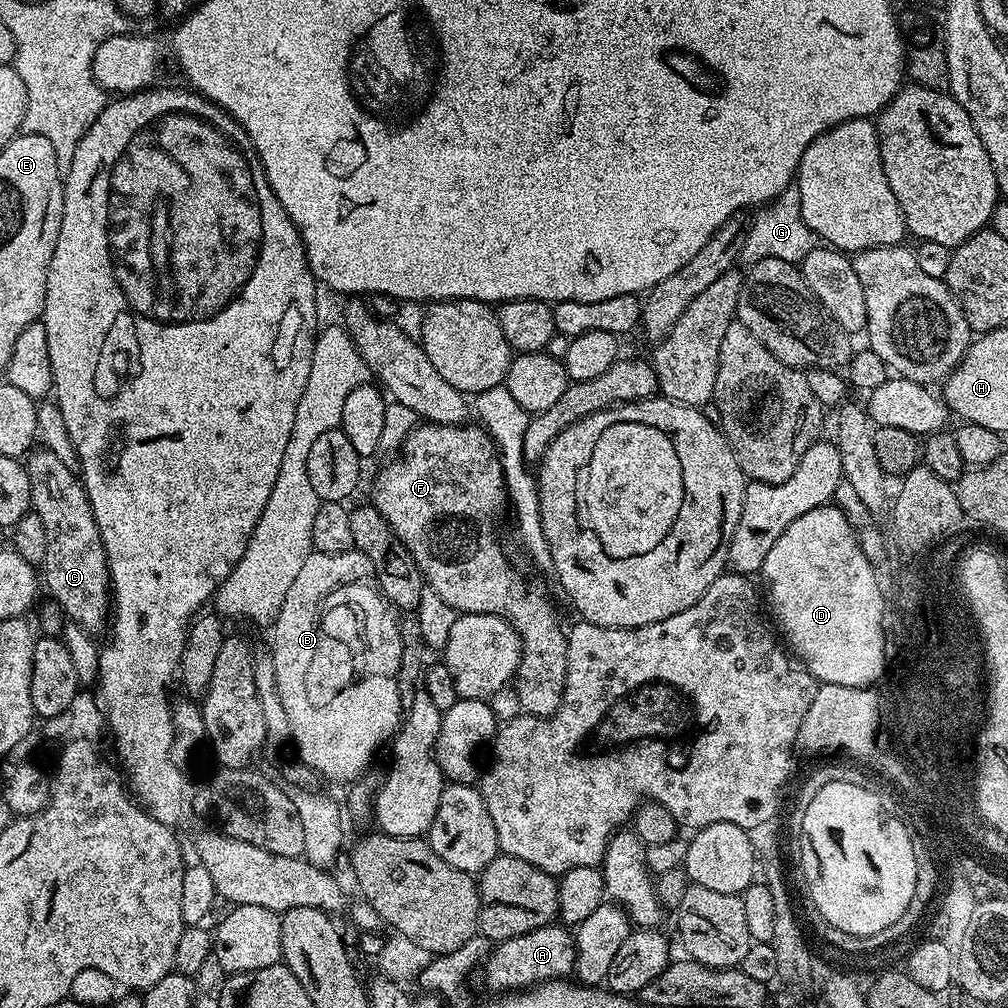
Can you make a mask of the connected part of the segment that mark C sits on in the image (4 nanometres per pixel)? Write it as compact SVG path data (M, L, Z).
M45 446L35 449L27 457L26 467L32 491L32 508L46 522L46 554L42 565L42 584L53 601L59 604L61 612L69 621L78 623L91 634L106 628L110 620L110 581L108 579L108 559L102 546L98 526L94 522L94 510L88 501L82 480L77 473L66 468L65 463Z

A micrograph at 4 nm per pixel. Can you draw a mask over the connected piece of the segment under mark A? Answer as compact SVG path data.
M553 922L538 930L499 941L484 960L482 971L484 970L484 984L492 991L489 993L507 994L531 988L533 984L543 984L545 980L571 977L575 967L575 935L567 927Z

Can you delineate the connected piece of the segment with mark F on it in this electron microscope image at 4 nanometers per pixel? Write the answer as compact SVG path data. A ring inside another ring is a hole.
M429 422L417 423L416 428L404 440L398 455L392 460L380 473L376 476L376 481L372 484L372 503L382 514L382 518L386 518L386 522L394 530L394 534L406 546L406 550L410 550L410 554L414 558L414 562L420 567L420 572L424 576L425 585L431 591L438 594L438 598L442 598L442 602L446 602L446 606L450 606L457 614L469 612L470 614L494 614L503 616L505 620L509 620L512 628L520 635L522 651L520 653L520 668L514 677L514 687L518 694L518 702L521 709L529 716L553 716L559 710L561 702L564 700L564 683L566 682L566 674L568 673L568 633L565 625L560 625L560 616L556 613L556 608L552 605L552 600L548 596L536 596L536 592L532 589L532 584L528 580L523 580L518 573L512 569L512 564L508 561L508 556L504 553L504 548L500 545L500 540L496 537L496 515L500 512L500 507L509 503L508 489L504 486L504 461L500 458L500 453L495 444L492 443L491 436L483 427L477 426L475 423L465 422L463 424L434 424Z

